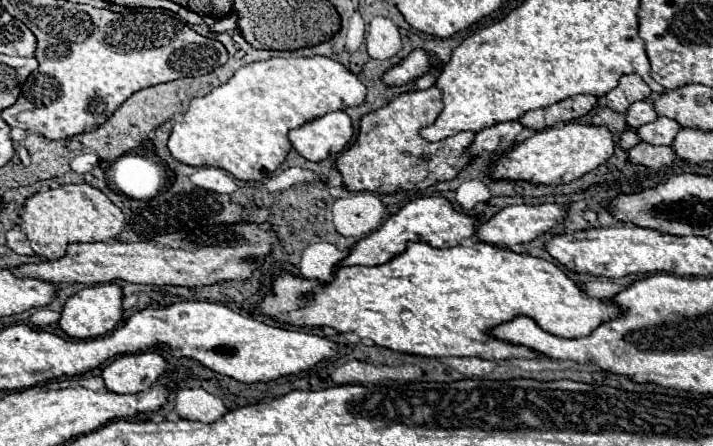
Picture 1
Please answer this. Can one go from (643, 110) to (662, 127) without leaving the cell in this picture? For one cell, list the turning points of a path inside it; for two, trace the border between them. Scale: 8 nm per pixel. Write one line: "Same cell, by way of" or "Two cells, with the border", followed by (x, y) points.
Two cells, with the border (637, 130), (640, 127), (642, 127), (642, 125), (646, 125), (646, 123), (652, 123), (652, 121), (656, 121), (656, 119), (658, 119), (659, 116)

